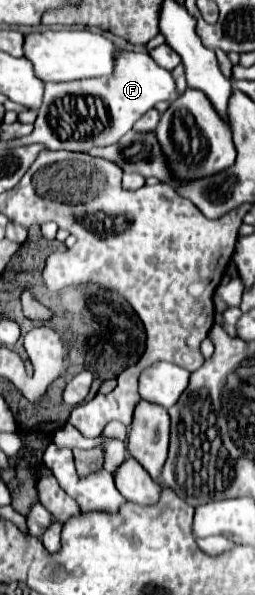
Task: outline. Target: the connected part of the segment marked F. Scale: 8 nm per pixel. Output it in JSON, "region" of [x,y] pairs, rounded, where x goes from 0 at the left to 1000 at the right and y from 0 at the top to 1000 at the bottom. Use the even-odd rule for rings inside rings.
{"region":[[[471,84],[447,94],[447,121],[431,128],[227,138],[173,145],[173,168],[149,182],[133,222],[63,242],[165,239],[196,252],[337,255],[369,245],[463,239],[478,225],[518,218],[525,205],[627,168],[682,168],[690,141],[659,118],[620,111],[580,87]]]}

